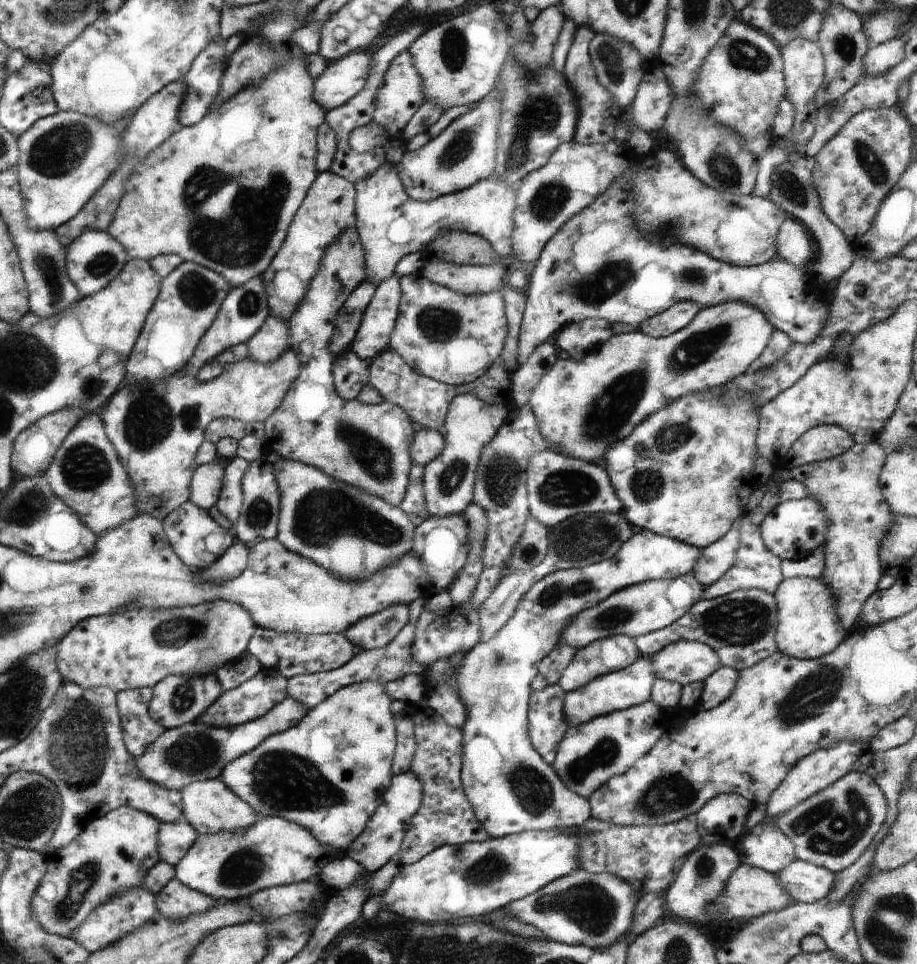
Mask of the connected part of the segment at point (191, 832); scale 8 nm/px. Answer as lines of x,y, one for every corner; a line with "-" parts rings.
185,820
162,822
159,834
161,860
175,867
197,840
197,831

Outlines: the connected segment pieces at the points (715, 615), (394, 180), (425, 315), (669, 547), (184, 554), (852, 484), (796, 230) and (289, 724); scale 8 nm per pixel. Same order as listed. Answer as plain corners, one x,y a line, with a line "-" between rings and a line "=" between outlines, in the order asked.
760,589
737,590
730,594
716,597
713,599
701,598
680,620
673,622
672,625
653,631
638,637
635,640
638,648
643,652
644,656
649,658
664,649
666,645
675,643
676,641
698,641
706,643
713,647
720,656
721,664
726,667
733,667
734,670
741,671
749,669
757,662
767,659
777,650
776,641
777,632
777,599
773,594
=
384,158
366,180
361,180
356,184
356,229
365,249
366,281
372,281
373,285
377,286
379,282
395,274
394,268
397,262
406,254
423,251
436,237
446,233
466,231
482,235
482,238
487,239
493,245
493,249
497,251
500,258
510,256
513,254
512,232
515,229
513,210
516,206
515,190
492,176
478,181
468,189
445,195
434,201
415,201
410,198
408,191
402,184
396,165
390,164
=
422,270
403,276
401,286
406,286
406,298
401,298
402,318
397,318
398,330
392,331
389,348
397,351
415,371
447,385
466,385
486,373
501,356
507,334
507,321
504,314
505,302
499,290
475,295
457,293
438,283
430,282
422,274
=
635,530
633,536
621,546
621,550
618,554
616,554
616,557
582,568
574,567
573,569
557,570
556,572
550,573
548,576
541,578
536,585
532,586
532,588
528,590
522,602
520,602
517,612
513,614
513,617
510,618
505,626
498,632
497,636
491,638
489,641
480,640
476,646
473,646
473,648
469,650
468,654
465,656
465,661
458,669
452,669
449,660
446,659
438,659
436,662
431,664
429,668
431,672
430,678
426,680
434,682
436,679
442,679
443,681
447,681
450,677
452,677
459,682
459,691
461,692
461,697
467,706
467,721
462,726
464,733
464,746
461,781
465,795
468,797
468,800
472,805
474,817
478,819
478,822
488,833
490,839
505,837
506,835
513,835
521,833
522,831
577,829
580,825
584,825
585,822
593,816
589,799
579,795
576,791
570,790
565,783
562,782
562,779
559,777
555,768
547,763
545,759
541,757
541,753
533,746
532,738
529,734
529,701
532,700
533,678
536,677
539,672
541,661
558,647
561,640
561,634
564,633
565,628
570,624
570,621
576,618
578,613
582,613
591,606
597,605
599,602
606,600
619,590
628,589
629,586
656,579
672,580
678,577
684,577
685,574
692,572
692,568
694,568
694,565
698,562
700,555
701,549
690,546
684,541
663,537
662,535
654,534
649,530
=
188,500
178,506
164,520
165,533
178,556
186,566
194,570
206,570
218,562
227,550
234,545
234,538
226,532
210,515
209,511
=
878,442
854,443
841,455
820,462
800,465
789,468
791,478
800,481
807,490
806,498
817,502
825,511
829,522
829,533
825,542
825,567
821,579
831,588
837,599
837,615
841,619
842,626
847,632
856,624
860,612
863,612
862,604
870,597
870,582
878,576
878,536
882,538
893,524
894,514
890,510
889,503
884,500
884,489
880,485
881,470
885,466
885,458
888,456
883,446
=
786,219
780,226
780,232
777,234
776,250
777,258
784,259
801,269
808,268
808,260
812,256
812,244
806,234
806,230
794,222
792,219
=
287,696
284,701
273,706
264,717
235,727
215,727
202,721
194,721
185,725
166,729
154,742
147,746
145,754
133,761
138,772
148,781
165,789
180,792
193,782
209,781
220,778
229,762
236,761
246,753
250,753
265,738
292,729
302,722
309,708

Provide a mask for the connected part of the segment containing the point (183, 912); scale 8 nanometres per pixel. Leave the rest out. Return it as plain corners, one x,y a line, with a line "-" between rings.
174,877
162,890
156,894
157,899
157,908
161,913
169,919
183,919
186,917
194,916
195,914
205,913
208,909
211,909
214,905
217,905
218,902
213,898
210,898
209,895
202,894
201,891
194,890
191,887
187,887
185,884
182,884
176,877

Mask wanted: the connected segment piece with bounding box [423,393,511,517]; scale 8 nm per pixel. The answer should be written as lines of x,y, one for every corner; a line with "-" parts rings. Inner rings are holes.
464,393
453,398
448,410
448,420
445,421
444,452
423,466
423,490
430,516
464,513
473,502
481,450
497,436
497,430
505,424
510,411
505,406
490,406
473,394

